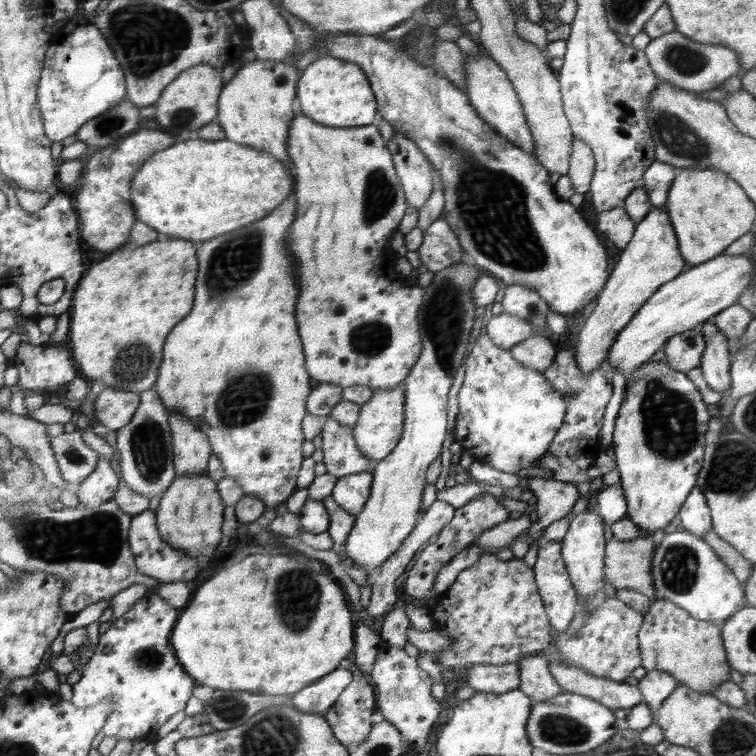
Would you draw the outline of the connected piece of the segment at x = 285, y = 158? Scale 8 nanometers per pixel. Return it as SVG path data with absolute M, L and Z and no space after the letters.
M258 58L245 65L239 64L238 70L222 90L222 96L218 102L218 116L215 120L223 128L226 139L275 155L288 167L293 177L294 166L287 153L286 141L291 120L294 118L292 102L297 94L296 82L298 82L298 72L296 68L292 68L292 64L286 66L274 59Z

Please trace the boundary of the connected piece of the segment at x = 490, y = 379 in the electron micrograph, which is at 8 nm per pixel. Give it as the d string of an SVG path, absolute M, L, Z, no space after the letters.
M485 334L476 342L466 362L464 383L458 393L459 412L453 432L454 442L462 447L462 454L472 455L474 461L485 462L502 472L516 473L520 469L535 467L535 462L551 448L559 433L562 420L566 420L567 398L548 382L540 371L523 366L509 349L500 348Z

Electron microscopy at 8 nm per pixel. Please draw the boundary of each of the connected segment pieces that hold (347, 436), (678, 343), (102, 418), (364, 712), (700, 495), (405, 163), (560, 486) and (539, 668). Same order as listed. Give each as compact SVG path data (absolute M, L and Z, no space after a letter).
M327 416L321 431L323 439L323 463L328 473L337 478L371 470L373 464L356 445L352 427L340 424Z
M698 328L672 337L664 346L664 354L666 355L664 362L668 364L668 367L686 374L690 370L699 369L707 348L707 340L704 338L705 336L700 334Z
M111 386L107 387L96 400L94 421L119 432L134 420L142 402L143 395L140 392L128 392Z
M364 676L352 682L340 693L325 716L341 743L354 750L370 734L373 723L370 716L376 710L377 693Z
M696 486L681 506L678 518L684 529L702 538L714 527L705 494Z
M395 134L387 143L387 149L394 155L395 171L399 175L403 189L407 191L409 206L414 206L419 211L431 194L434 192L434 178L431 175L433 167L414 139L407 138L404 134Z
M531 477L522 480L521 486L529 489L537 498L537 521L528 527L530 541L534 541L534 554L538 551L538 539L544 529L567 516L580 498L578 487L571 482Z
M524 653L518 662L519 689L536 702L544 702L562 692L549 669L545 653Z

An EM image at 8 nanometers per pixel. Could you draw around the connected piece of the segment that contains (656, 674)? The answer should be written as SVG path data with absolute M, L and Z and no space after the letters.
M663 670L647 671L646 676L635 682L643 696L643 702L652 710L658 710L660 705L678 688L677 680Z

